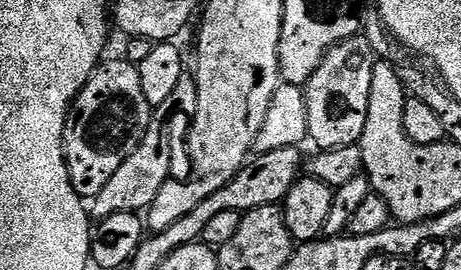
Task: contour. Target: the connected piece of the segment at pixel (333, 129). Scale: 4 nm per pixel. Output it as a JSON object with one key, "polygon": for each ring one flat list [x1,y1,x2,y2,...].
{"polygon":[[357,34,335,44,324,55,323,62,310,78,310,82,303,85,308,111,308,134,311,143,317,144,317,149,331,150,359,144,362,130,366,130,366,110,370,106,370,82,374,78,374,66,377,62,378,57,370,42,362,34]]}

